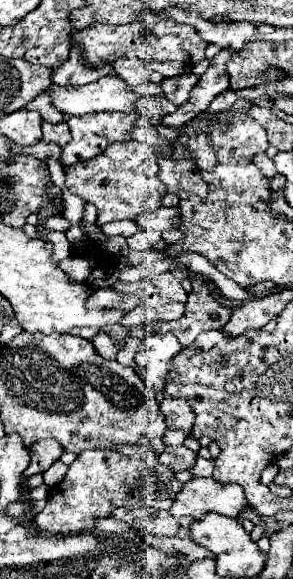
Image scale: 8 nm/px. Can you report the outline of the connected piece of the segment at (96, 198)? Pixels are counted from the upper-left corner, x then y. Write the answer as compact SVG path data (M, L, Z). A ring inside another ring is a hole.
M129 140L123 144L112 144L103 154L67 168L65 184L73 194L97 208L99 228L113 220L137 220L137 216L157 210L167 194L165 186L157 178L157 170L145 170L145 166L157 168L157 156L147 144Z

